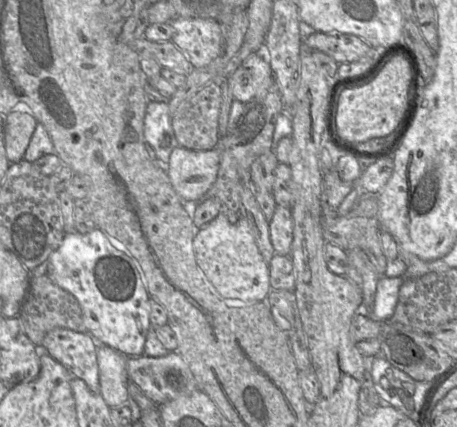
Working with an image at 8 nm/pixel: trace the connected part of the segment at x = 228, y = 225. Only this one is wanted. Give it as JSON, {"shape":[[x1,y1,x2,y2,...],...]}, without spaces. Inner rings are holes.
{"shape":[[222,210,211,222,196,231,193,245,200,277,219,300,254,303,264,301,271,292,269,266,258,249,246,217]]}

